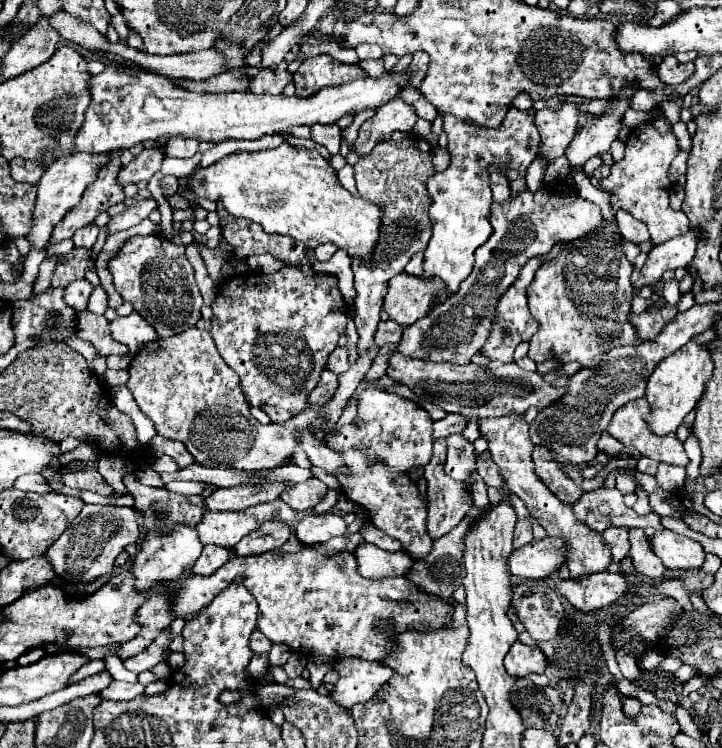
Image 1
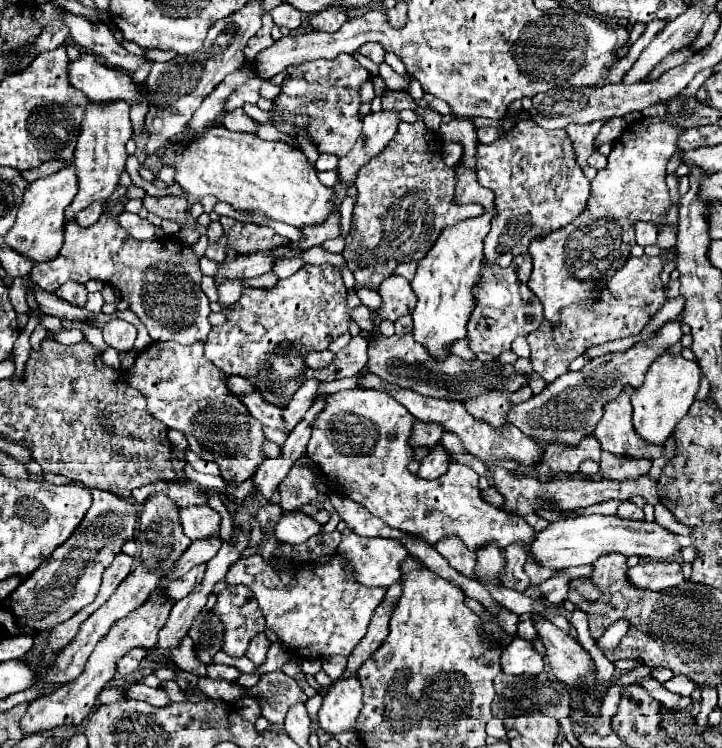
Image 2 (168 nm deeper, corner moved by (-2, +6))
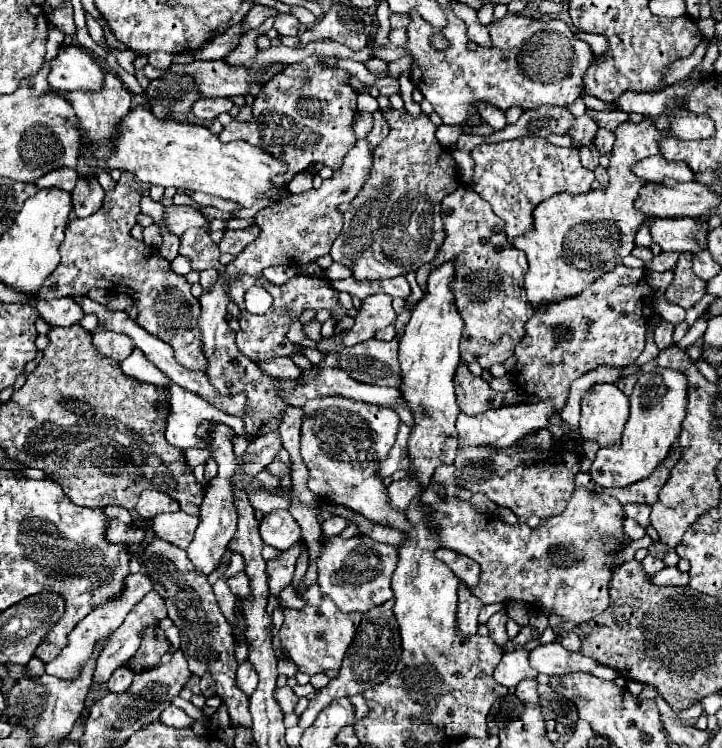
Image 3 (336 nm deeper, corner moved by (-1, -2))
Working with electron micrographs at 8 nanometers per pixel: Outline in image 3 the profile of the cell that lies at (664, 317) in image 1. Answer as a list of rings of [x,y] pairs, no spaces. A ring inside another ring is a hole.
[[[619,264],[613,272],[607,272],[597,282],[593,282],[581,296],[573,296],[573,300],[563,300],[561,304],[553,304],[549,312],[535,312],[533,318],[525,324],[527,334],[515,346],[517,370],[515,380],[521,390],[527,394],[535,394],[541,400],[553,400],[553,404],[565,404],[567,390],[571,382],[585,372],[597,368],[599,364],[609,366],[629,366],[637,360],[637,356],[645,348],[647,322],[653,316],[653,288],[645,282],[645,268],[627,268]]]

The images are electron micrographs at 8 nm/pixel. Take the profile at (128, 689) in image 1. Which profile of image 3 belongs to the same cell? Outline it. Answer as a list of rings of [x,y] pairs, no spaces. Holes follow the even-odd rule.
[[[171,706],[171,708],[165,708],[163,712],[161,712],[161,718],[159,718],[163,724],[167,724],[167,726],[175,726],[175,728],[187,728],[187,726],[191,726],[191,718],[183,712],[183,710],[179,710],[179,708],[175,708],[175,706]]]

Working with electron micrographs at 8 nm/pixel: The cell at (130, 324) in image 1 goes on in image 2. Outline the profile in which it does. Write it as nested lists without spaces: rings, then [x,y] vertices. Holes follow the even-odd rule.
[[[112,318],[110,322],[106,322],[102,332],[104,332],[104,342],[108,346],[116,348],[118,352],[130,350],[134,346],[136,328],[120,318]]]

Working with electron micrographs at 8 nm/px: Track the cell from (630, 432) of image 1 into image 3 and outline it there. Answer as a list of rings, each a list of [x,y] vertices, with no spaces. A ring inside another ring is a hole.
[[[597,384],[593,396],[581,398],[579,432],[585,440],[595,440],[601,448],[621,444],[621,434],[629,416],[629,396],[615,384]]]

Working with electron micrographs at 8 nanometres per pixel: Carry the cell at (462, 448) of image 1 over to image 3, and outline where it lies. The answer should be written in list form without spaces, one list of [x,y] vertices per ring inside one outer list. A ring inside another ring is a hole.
[[[407,474],[405,478],[393,482],[389,486],[389,498],[391,498],[391,504],[397,508],[397,510],[407,510],[411,500],[417,498],[421,494],[421,484],[417,482],[417,476],[413,474]]]

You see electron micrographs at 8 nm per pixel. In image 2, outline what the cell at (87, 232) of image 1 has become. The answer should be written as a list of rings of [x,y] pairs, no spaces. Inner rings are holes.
[[[90,204],[90,208],[84,208],[82,212],[78,212],[78,216],[76,216],[76,222],[80,224],[80,226],[90,226],[90,224],[94,224],[96,220],[98,220],[98,216],[102,214],[102,206],[104,204]]]

